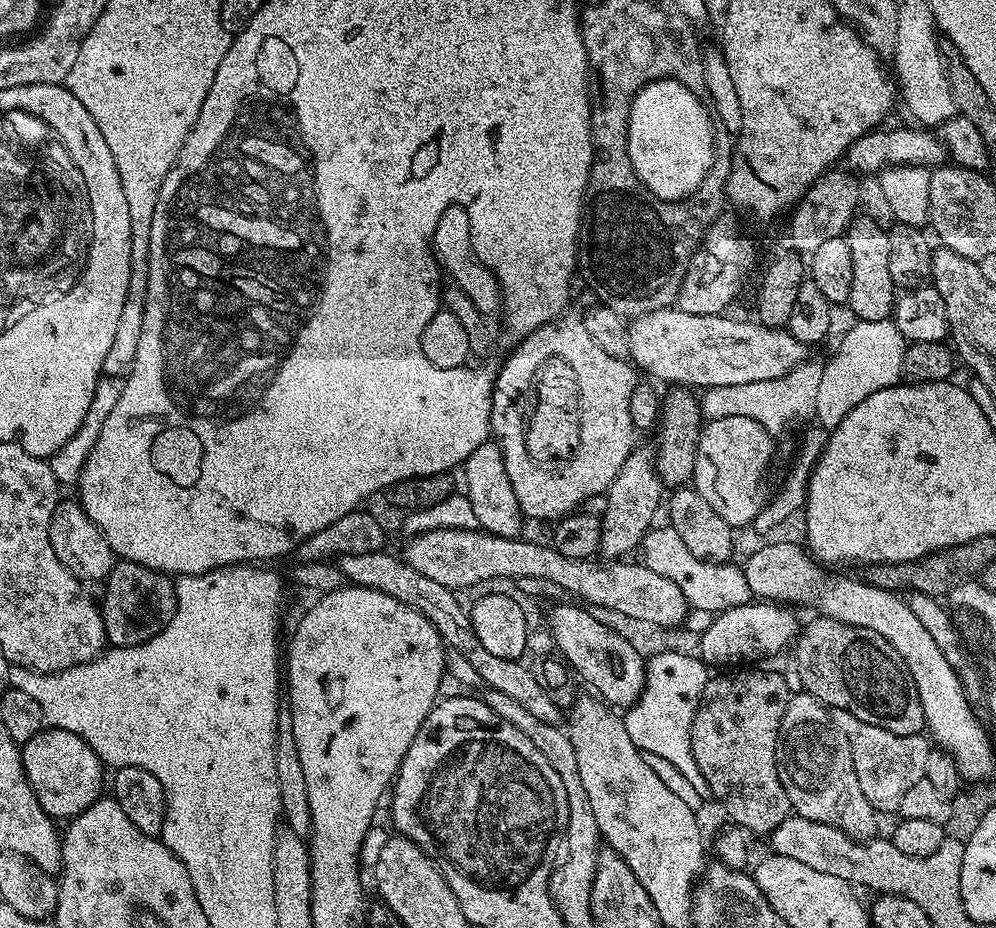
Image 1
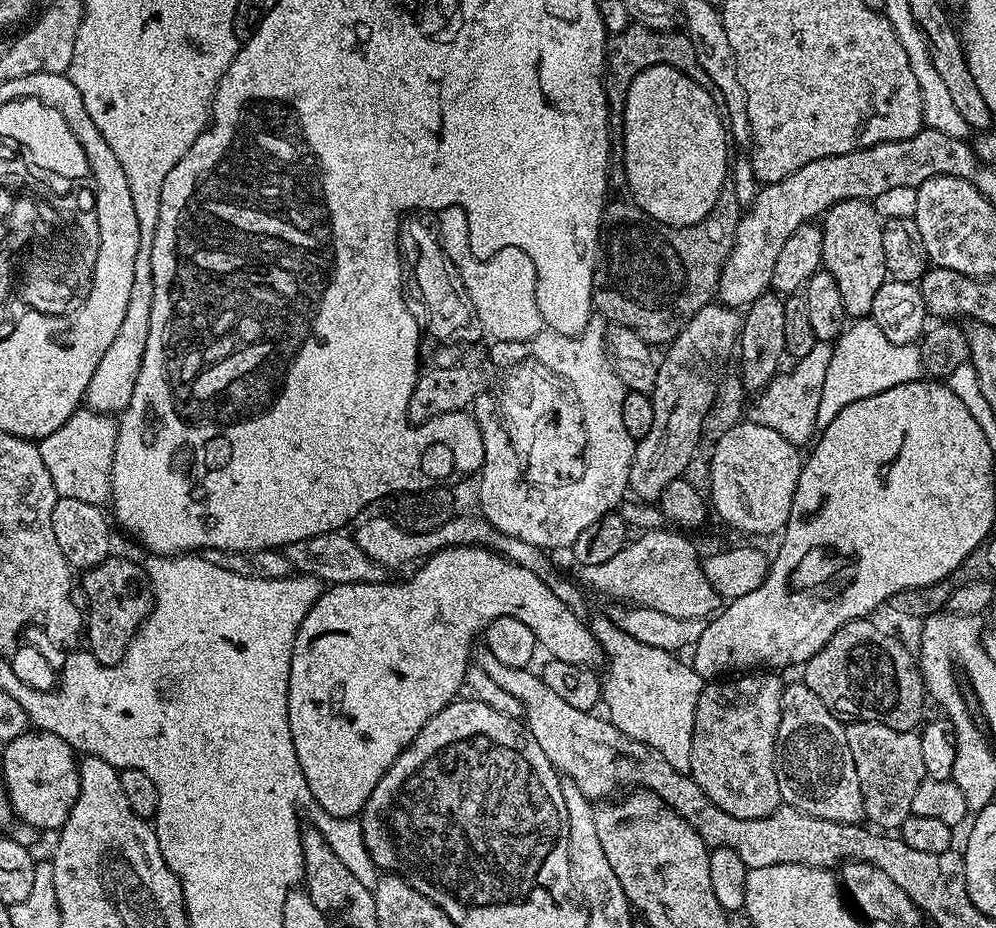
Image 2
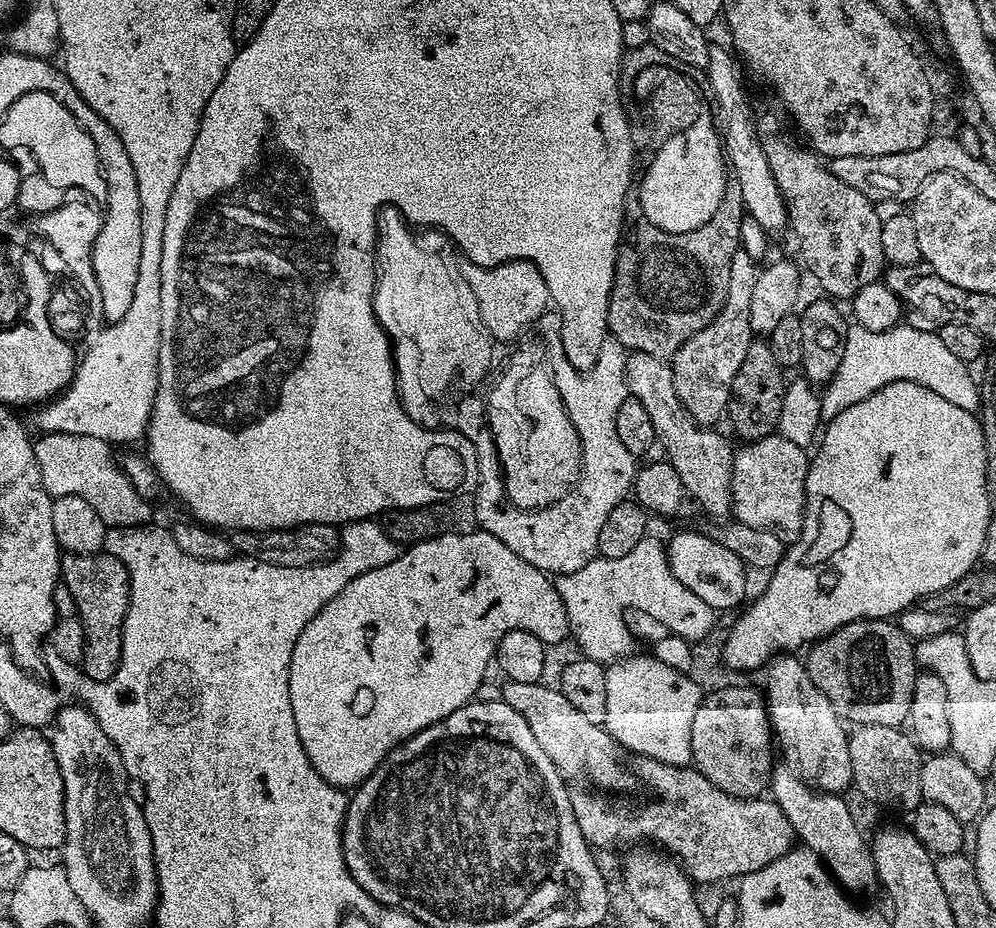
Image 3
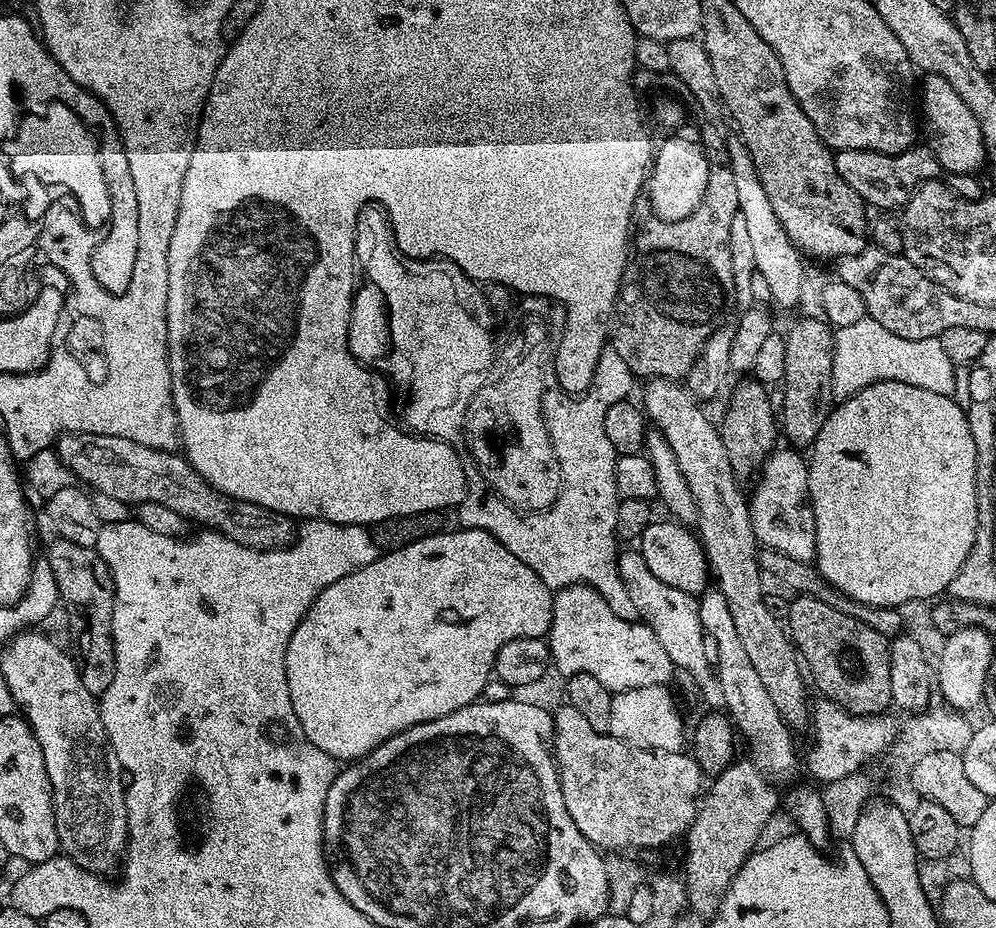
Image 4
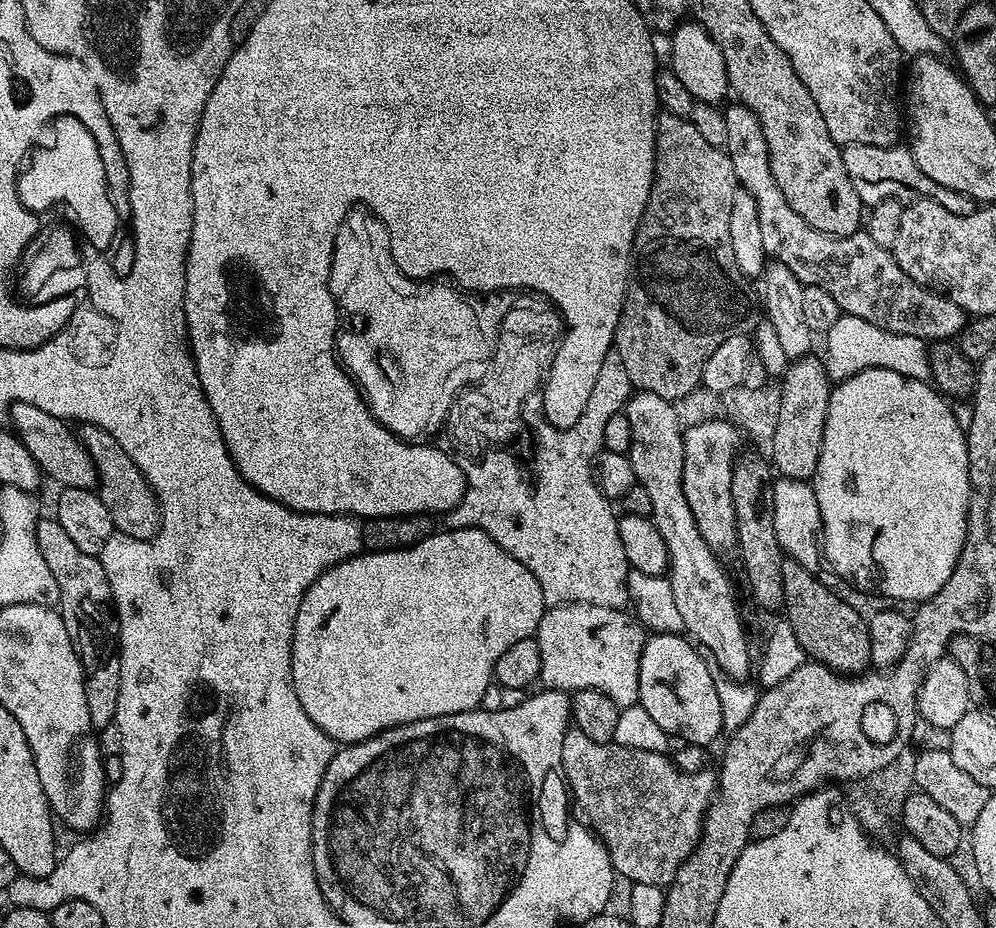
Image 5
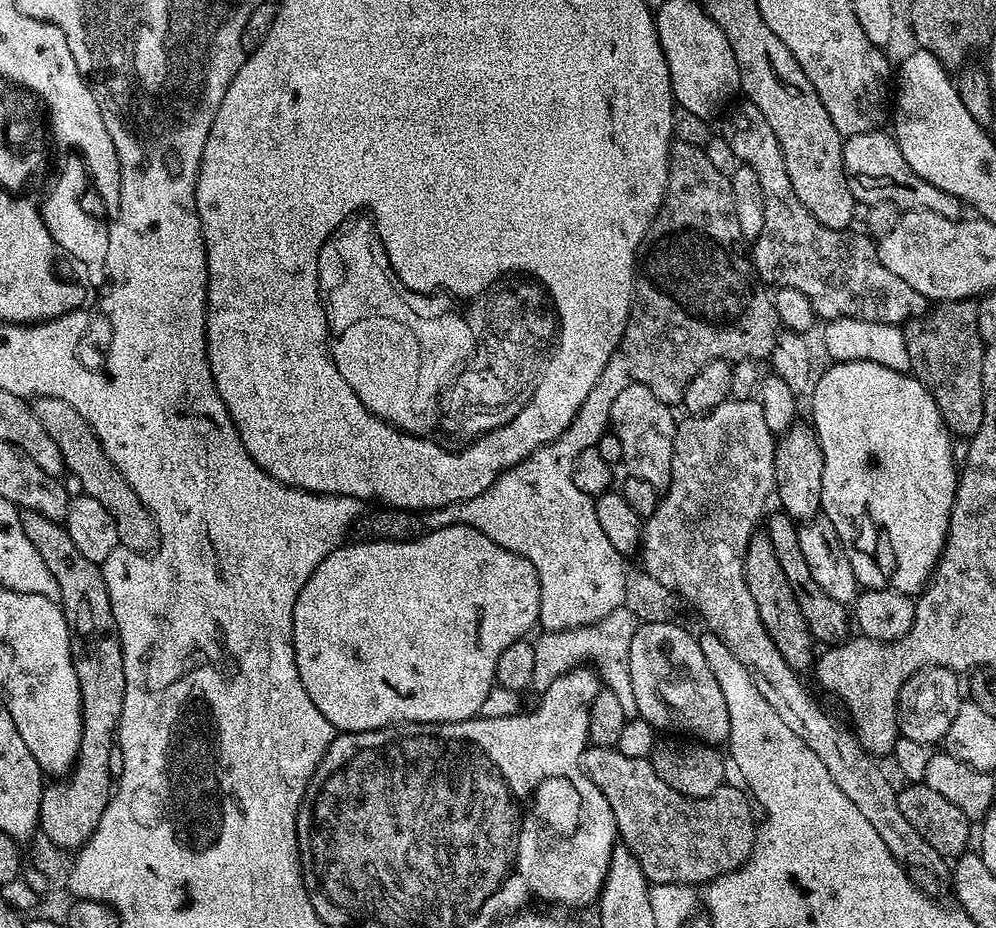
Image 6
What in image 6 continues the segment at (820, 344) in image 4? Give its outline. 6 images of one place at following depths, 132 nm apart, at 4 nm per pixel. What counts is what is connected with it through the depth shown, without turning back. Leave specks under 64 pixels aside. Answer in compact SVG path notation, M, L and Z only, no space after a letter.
M796 422L777 439L776 457L774 458L774 470L776 471L774 496L777 501L780 499L779 507L793 520L797 522L810 520L821 511L823 469L822 446L811 423Z

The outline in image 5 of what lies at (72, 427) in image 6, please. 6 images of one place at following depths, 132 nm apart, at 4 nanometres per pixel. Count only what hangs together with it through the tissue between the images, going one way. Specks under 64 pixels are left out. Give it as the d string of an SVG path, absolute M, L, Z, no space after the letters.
M80 424L78 435L96 467L98 495L102 506L106 506L106 514L110 514L113 529L119 535L121 532L122 535L129 536L132 542L151 542L154 537L161 535L160 501L156 498L156 491L150 487L146 477L138 470L138 466L134 466L134 458L130 458L130 454L122 450L117 439L106 434L106 430L98 426Z

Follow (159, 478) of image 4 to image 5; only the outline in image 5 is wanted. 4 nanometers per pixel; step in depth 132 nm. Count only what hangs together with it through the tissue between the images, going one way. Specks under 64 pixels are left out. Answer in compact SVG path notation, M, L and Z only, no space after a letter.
M17 401L10 409L12 415L11 427L20 441L30 450L34 462L40 467L41 473L60 483L61 489L65 488L90 488L95 489L96 467L86 450L82 446L79 435L68 429L69 425L54 414L46 414L46 410L38 410L38 406L30 406L28 402Z

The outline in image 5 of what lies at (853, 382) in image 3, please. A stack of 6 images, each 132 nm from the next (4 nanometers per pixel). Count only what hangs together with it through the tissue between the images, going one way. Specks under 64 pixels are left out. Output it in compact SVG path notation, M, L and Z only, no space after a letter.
M842 314L838 322L830 326L823 340L824 369L828 372L829 380L833 382L845 380L871 368L894 370L894 374L902 374L906 378L931 381L929 345L910 334L894 334L890 330L882 330L882 326L874 326L874 322L866 322L866 318Z

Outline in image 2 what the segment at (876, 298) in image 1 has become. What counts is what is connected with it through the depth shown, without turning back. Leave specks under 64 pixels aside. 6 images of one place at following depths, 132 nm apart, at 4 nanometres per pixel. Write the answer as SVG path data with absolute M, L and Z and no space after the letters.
M843 200L822 216L822 268L838 282L842 306L852 318L864 318L874 306L874 294L889 279L882 251L882 219L867 200Z

